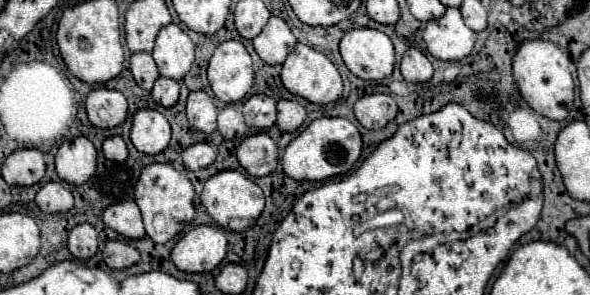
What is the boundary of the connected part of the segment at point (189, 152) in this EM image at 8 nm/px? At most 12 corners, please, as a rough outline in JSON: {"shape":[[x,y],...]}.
{"shape":[[193,144],[183,152],[187,170],[213,164],[215,150],[209,144]]}

